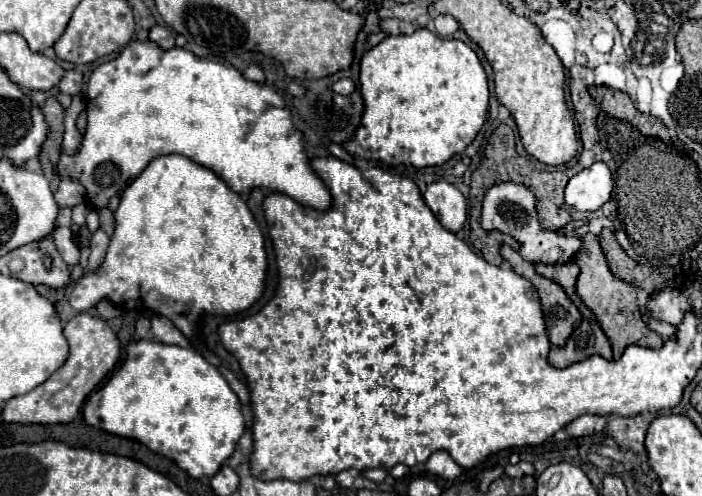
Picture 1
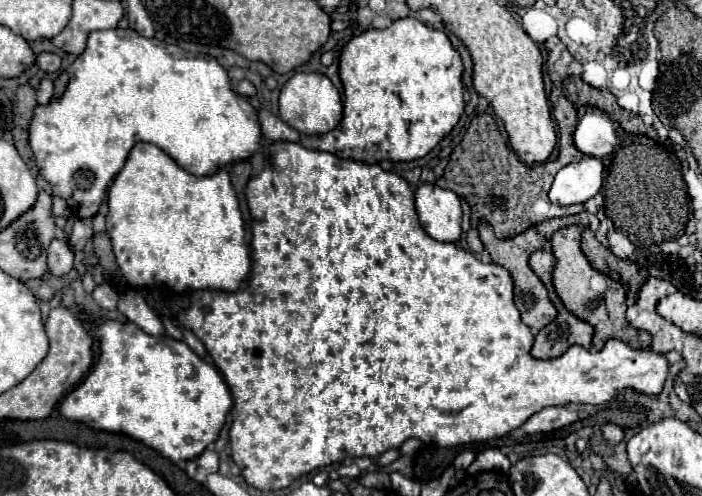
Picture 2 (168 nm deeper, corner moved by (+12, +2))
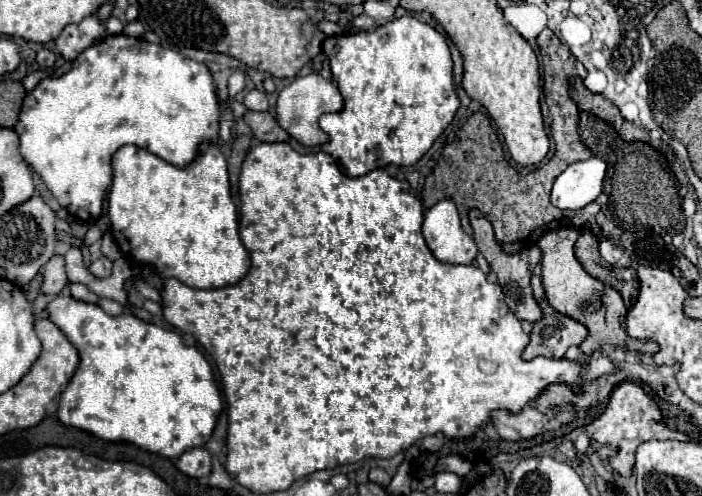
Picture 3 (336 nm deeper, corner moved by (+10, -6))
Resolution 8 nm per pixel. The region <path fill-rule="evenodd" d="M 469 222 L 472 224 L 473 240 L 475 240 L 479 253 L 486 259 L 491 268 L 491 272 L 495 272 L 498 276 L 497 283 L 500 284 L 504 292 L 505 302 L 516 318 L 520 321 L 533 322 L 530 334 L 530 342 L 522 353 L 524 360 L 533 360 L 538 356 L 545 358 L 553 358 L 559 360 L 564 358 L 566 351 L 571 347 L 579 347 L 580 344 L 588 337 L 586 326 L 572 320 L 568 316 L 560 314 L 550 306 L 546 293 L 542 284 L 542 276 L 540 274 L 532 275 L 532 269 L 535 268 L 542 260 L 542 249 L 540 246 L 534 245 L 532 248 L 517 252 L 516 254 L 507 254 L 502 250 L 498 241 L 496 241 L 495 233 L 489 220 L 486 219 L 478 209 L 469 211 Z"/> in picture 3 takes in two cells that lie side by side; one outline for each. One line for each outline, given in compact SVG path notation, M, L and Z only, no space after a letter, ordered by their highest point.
M478 209L469 211L469 222L472 224L473 240L475 240L479 253L486 259L491 268L491 272L495 272L498 276L497 283L500 284L504 292L505 302L516 318L520 321L528 321L536 323L542 320L544 313L538 305L538 301L534 299L533 288L531 286L532 269L535 268L542 260L542 249L540 246L534 245L532 248L517 252L516 254L507 254L502 250L498 241L496 241L495 233L489 220L486 219Z
M540 274L532 275L531 286L534 299L538 301L544 317L533 324L530 342L522 358L527 361L538 356L555 360L564 358L569 348L579 347L588 337L588 330L580 322L560 314L550 306Z

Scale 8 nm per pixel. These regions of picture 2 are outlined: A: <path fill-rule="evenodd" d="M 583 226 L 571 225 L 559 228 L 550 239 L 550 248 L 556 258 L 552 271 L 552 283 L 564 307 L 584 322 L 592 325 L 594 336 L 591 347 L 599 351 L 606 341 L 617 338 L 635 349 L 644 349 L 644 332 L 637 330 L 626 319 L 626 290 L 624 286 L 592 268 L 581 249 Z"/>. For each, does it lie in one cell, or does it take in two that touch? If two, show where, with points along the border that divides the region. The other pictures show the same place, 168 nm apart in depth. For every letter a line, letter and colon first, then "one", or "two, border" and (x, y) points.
A: one

